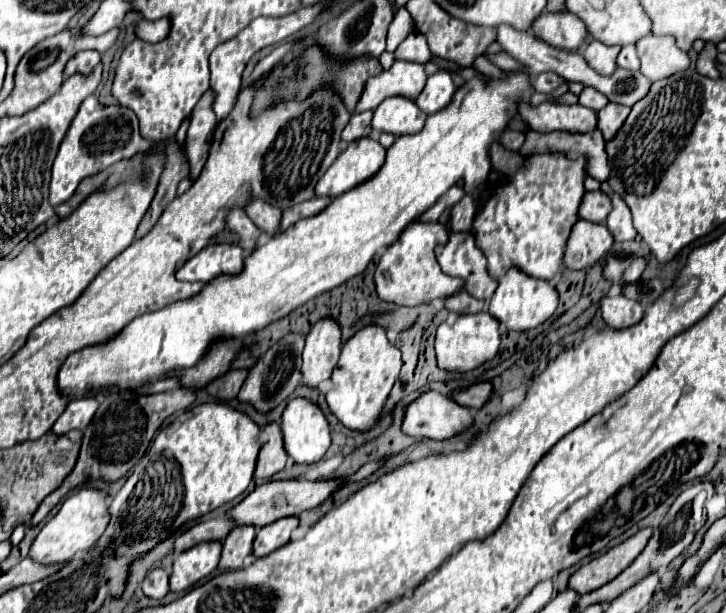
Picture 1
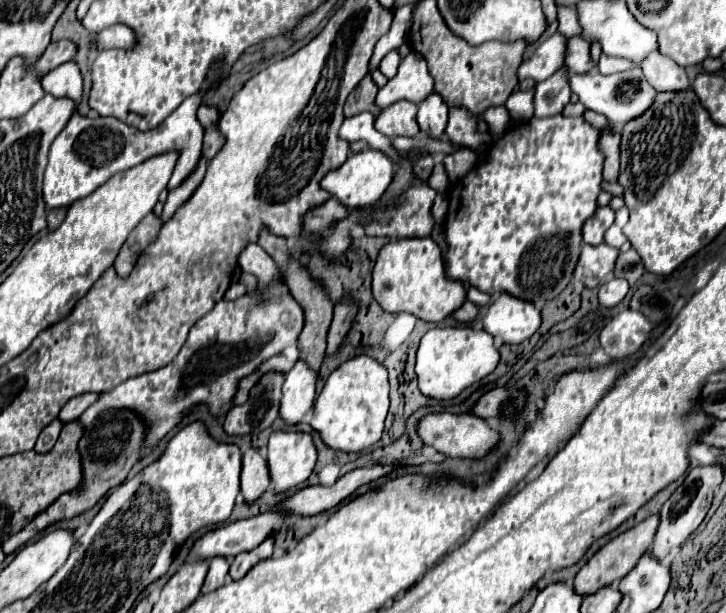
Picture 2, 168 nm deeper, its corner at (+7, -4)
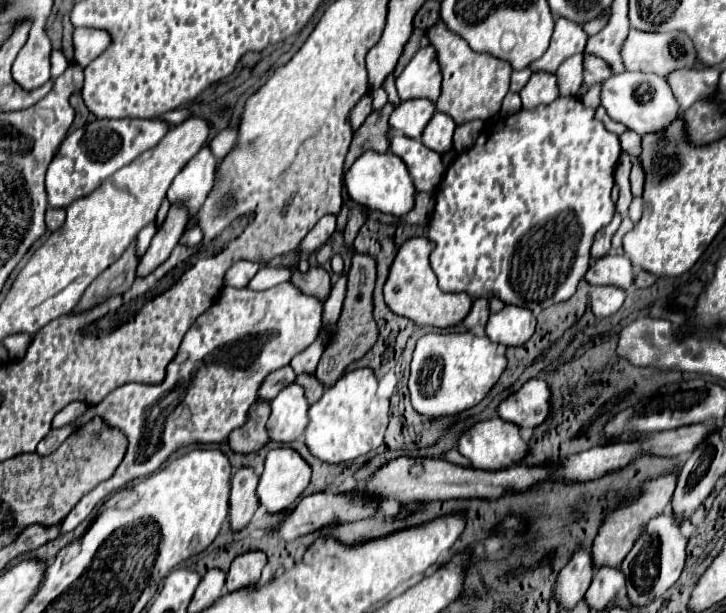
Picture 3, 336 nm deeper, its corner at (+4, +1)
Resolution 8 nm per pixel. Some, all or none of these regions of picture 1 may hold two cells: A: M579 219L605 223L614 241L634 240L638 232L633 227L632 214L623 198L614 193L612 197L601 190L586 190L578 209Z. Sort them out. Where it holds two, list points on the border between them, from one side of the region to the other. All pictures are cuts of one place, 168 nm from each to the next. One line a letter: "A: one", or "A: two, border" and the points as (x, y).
A: two, border (611, 197), (611, 208), (605, 222)

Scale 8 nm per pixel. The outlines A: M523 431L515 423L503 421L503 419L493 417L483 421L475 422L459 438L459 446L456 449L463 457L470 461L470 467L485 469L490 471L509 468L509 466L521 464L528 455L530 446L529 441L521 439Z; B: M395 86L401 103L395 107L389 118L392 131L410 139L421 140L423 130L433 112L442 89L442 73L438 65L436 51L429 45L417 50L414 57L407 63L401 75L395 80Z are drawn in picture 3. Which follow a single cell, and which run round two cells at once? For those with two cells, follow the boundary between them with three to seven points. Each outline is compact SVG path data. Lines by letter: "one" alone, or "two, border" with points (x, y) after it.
A: one
B: two, border (401, 101), (408, 98), (424, 97), (433, 104)

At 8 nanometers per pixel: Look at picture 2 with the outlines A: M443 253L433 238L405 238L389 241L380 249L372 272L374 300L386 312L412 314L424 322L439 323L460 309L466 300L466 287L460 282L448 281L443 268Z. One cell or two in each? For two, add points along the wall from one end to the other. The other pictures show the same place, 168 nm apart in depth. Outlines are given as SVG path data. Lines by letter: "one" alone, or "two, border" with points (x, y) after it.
A: one

